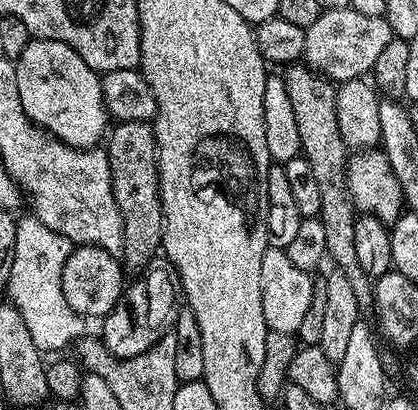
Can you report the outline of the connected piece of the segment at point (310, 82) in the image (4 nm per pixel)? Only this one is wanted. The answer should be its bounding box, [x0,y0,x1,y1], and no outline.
[285,62,373,305]

